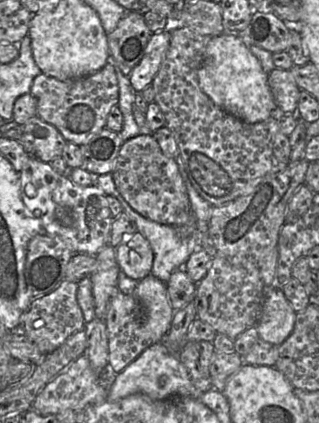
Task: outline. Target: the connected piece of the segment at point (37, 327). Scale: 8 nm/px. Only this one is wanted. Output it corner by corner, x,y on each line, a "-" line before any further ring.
63,280
52,292
31,301
22,316
20,331
34,343
41,353
48,354
63,344
74,333
83,330
85,321
77,302
78,283

